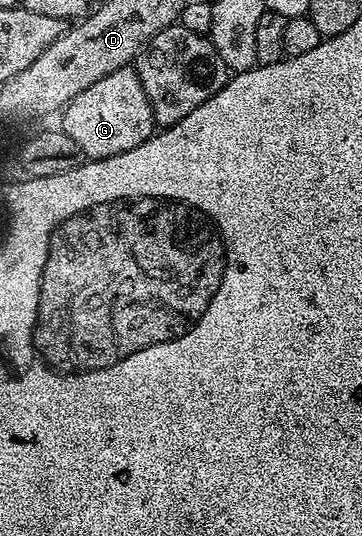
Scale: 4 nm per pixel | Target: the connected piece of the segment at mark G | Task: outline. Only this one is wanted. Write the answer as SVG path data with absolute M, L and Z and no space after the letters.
M135 67L119 68L106 78L98 78L94 86L86 86L82 94L75 96L62 110L62 131L78 142L81 157L90 160L105 160L114 154L126 154L134 146L142 146L153 136L157 127L152 117L150 98L138 78Z

